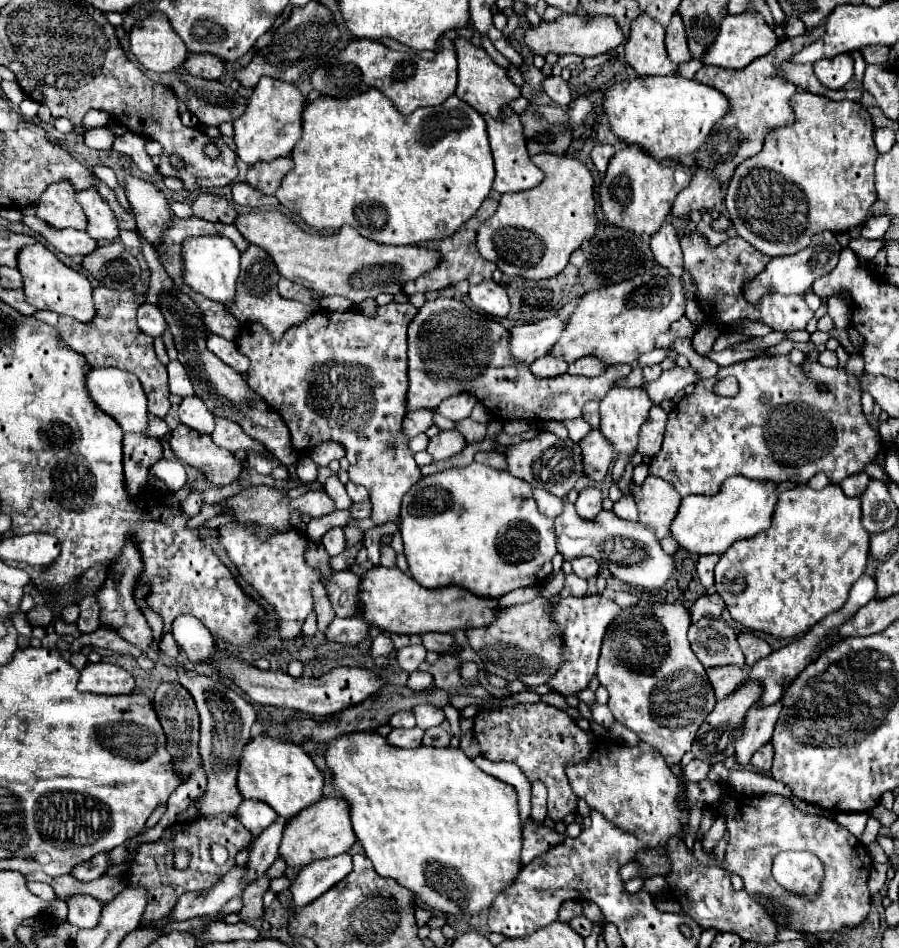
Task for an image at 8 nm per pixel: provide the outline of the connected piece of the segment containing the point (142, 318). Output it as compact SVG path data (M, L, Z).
M148 302L138 310L138 326L144 334L150 334L154 338L162 336L164 330L168 328L160 308L156 304L148 304Z

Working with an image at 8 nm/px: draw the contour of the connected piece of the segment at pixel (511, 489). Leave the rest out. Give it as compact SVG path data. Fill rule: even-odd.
M472 462L470 466L464 466L464 468L450 468L450 470L444 470L444 472L438 472L438 474L422 476L414 484L414 488L404 496L402 510L400 510L400 532L402 532L402 538L404 538L404 554L406 554L408 564L410 564L410 574L414 576L414 580L418 580L418 584L422 584L426 588L438 588L438 586L454 584L454 586L462 586L462 588L466 588L466 590L470 590L478 596L484 596L484 598L500 598L500 596L504 596L504 594L508 594L516 588L540 584L544 578L548 578L552 574L552 558L558 552L556 540L554 540L554 520L538 512L536 500L532 498L532 486L528 482L512 476L506 470L494 470L494 468L478 464L478 462Z

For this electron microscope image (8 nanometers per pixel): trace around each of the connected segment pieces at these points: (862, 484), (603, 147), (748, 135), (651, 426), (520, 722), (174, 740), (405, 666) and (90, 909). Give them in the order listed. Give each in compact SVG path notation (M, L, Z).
M860 472L860 474L854 474L854 476L848 476L842 480L840 488L848 494L848 496L862 496L864 488L868 486L868 480L870 476L866 472Z
M598 144L598 146L592 148L590 156L592 156L592 162L594 162L594 166L598 168L598 172L604 174L604 172L606 172L606 166L608 166L608 162L610 162L610 158L614 156L614 148L608 146L608 144Z
M816 26L810 32L796 36L794 40L788 38L780 42L770 54L754 60L742 70L726 70L720 66L704 66L702 70L698 70L696 80L714 86L716 90L722 90L732 104L732 112L714 128L714 134L710 134L706 146L702 146L702 150L696 152L698 166L714 166L714 170L718 170L718 178L722 178L722 182L728 182L734 174L734 168L740 162L762 150L762 142L768 132L794 122L794 110L790 108L790 98L794 96L796 86L784 80L782 62L790 62L794 54L798 54L806 44L818 40L822 34L824 26Z
M652 406L650 408L650 416L640 430L640 438L638 438L638 446L636 446L634 454L640 454L640 456L658 454L658 450L662 446L666 420L668 420L668 414L664 412L662 406Z
M546 702L536 704L514 704L504 708L480 708L474 716L474 736L480 742L482 756L490 760L506 760L520 766L530 782L540 780L548 788L548 816L554 822L562 822L568 814L576 812L576 794L570 788L564 766L566 762L586 760L594 738L580 730L576 722L562 710L548 706Z
M162 682L156 688L152 704L154 704L158 720L164 728L164 734L166 734L166 750L170 752L170 756L174 760L172 766L176 768L176 774L184 776L182 780L186 780L194 770L198 770L202 766L202 758L198 752L200 720L198 720L198 710L196 710L194 698L190 696L190 692L180 682Z
M420 644L420 646L406 646L402 650L396 652L396 658L398 658L398 664L402 670L406 670L408 674L414 672L426 658L426 648Z
M74 896L68 900L66 920L78 928L94 928L100 922L102 904L90 896Z

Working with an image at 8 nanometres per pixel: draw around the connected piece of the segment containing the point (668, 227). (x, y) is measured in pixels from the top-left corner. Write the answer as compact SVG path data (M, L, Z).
M666 220L662 224L662 228L652 236L650 248L660 266L668 268L676 278L682 278L682 272L684 272L682 248L680 248L680 240L676 236L676 228L672 226L672 222Z

